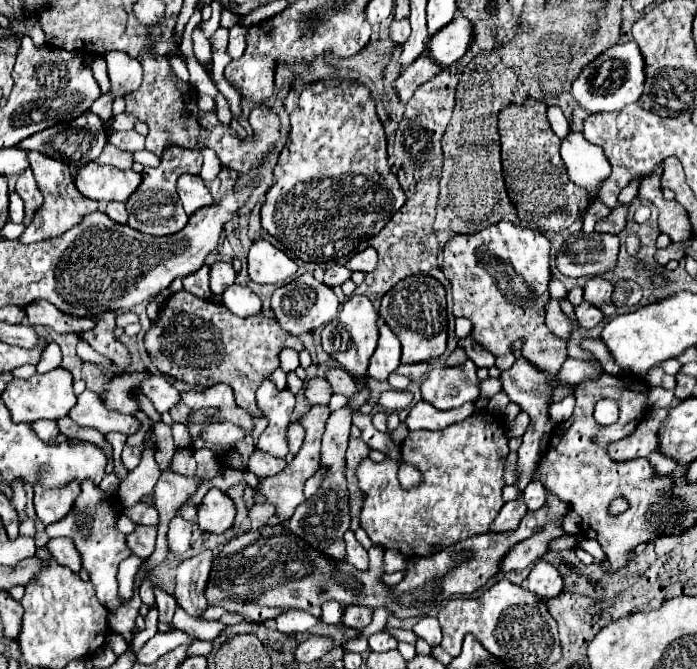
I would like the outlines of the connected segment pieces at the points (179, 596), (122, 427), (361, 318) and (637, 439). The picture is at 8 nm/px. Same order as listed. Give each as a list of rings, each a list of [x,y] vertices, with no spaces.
[[[204,550],[188,560],[184,560],[176,570],[176,588],[174,598],[180,608],[184,608],[190,616],[198,616],[208,608],[204,598],[204,590],[208,586],[210,570],[212,570],[214,554],[212,550]]]
[[[84,390],[84,392],[78,396],[78,402],[76,402],[76,406],[70,410],[68,416],[70,416],[76,424],[96,428],[96,430],[100,430],[102,434],[122,432],[122,434],[130,436],[130,434],[134,434],[134,432],[140,428],[140,422],[138,422],[134,416],[108,410],[106,406],[102,406],[102,400],[100,400],[94,392],[90,392],[90,390]]]
[[[350,296],[342,308],[342,312],[324,326],[322,330],[322,348],[340,362],[340,366],[344,370],[348,370],[350,374],[356,376],[366,376],[366,366],[370,362],[370,356],[376,350],[376,342],[378,342],[378,326],[376,326],[378,314],[372,306],[372,302],[368,300],[368,296]]]
[[[650,410],[632,436],[610,444],[608,448],[610,458],[632,460],[632,458],[648,456],[658,446],[658,430],[662,420],[666,420],[666,416],[668,416],[668,410]]]

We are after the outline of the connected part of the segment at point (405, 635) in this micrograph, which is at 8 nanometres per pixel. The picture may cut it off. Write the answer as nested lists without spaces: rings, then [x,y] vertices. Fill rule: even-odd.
[[[386,628],[388,630],[388,634],[392,634],[396,640],[400,640],[400,642],[410,642],[410,644],[414,644],[416,640],[418,640],[418,636],[412,632],[412,630],[402,630],[402,628]]]

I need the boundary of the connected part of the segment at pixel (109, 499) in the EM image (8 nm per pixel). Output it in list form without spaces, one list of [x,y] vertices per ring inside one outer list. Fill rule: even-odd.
[[[84,480],[80,498],[74,502],[72,510],[60,522],[46,526],[46,534],[50,538],[66,536],[66,538],[74,540],[74,544],[82,556],[84,568],[88,572],[92,572],[92,584],[96,588],[98,600],[108,610],[114,610],[122,604],[118,600],[118,578],[116,578],[116,574],[118,574],[118,564],[130,556],[130,550],[126,546],[126,536],[116,530],[118,518],[120,518],[120,510],[114,506],[114,496],[110,492],[104,492],[92,480]]]

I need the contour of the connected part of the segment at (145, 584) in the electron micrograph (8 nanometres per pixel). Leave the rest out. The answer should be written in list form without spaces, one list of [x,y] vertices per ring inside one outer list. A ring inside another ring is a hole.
[[[146,576],[144,580],[142,580],[142,584],[140,584],[140,600],[142,600],[142,604],[146,604],[146,606],[152,606],[154,604],[154,596],[152,596],[152,580]]]

